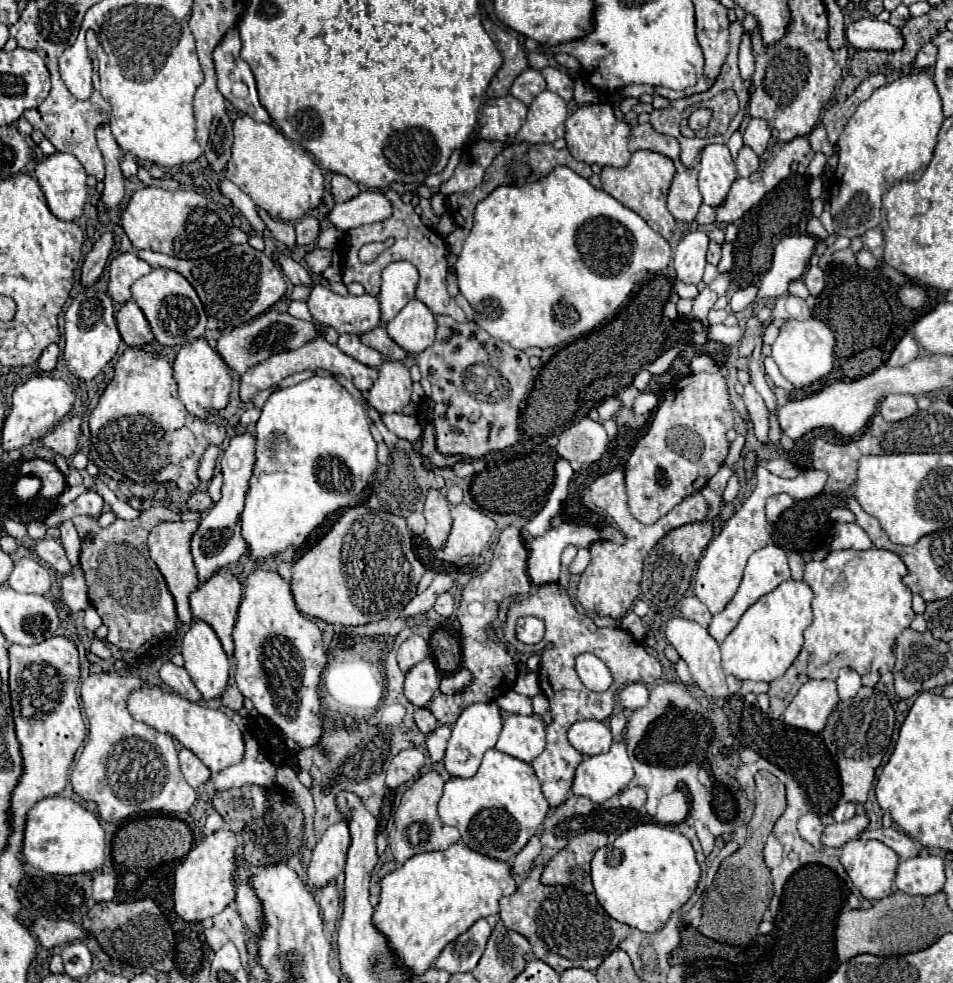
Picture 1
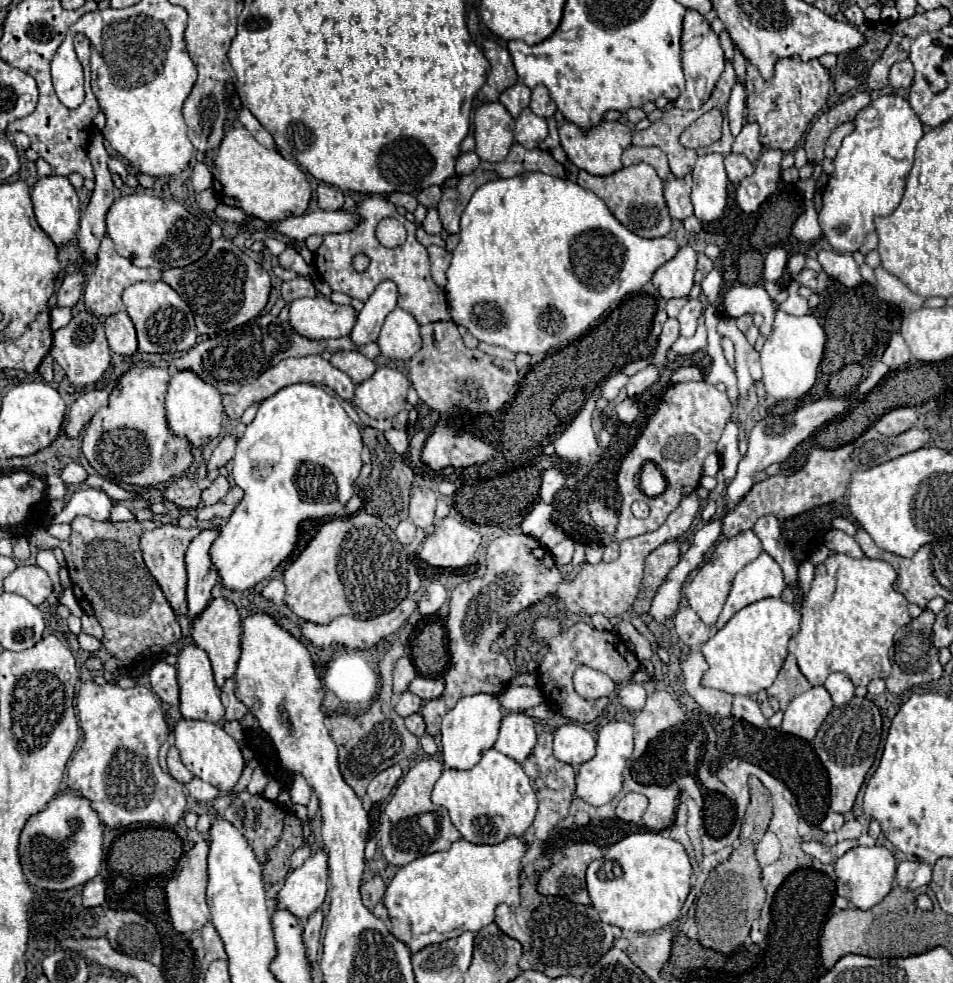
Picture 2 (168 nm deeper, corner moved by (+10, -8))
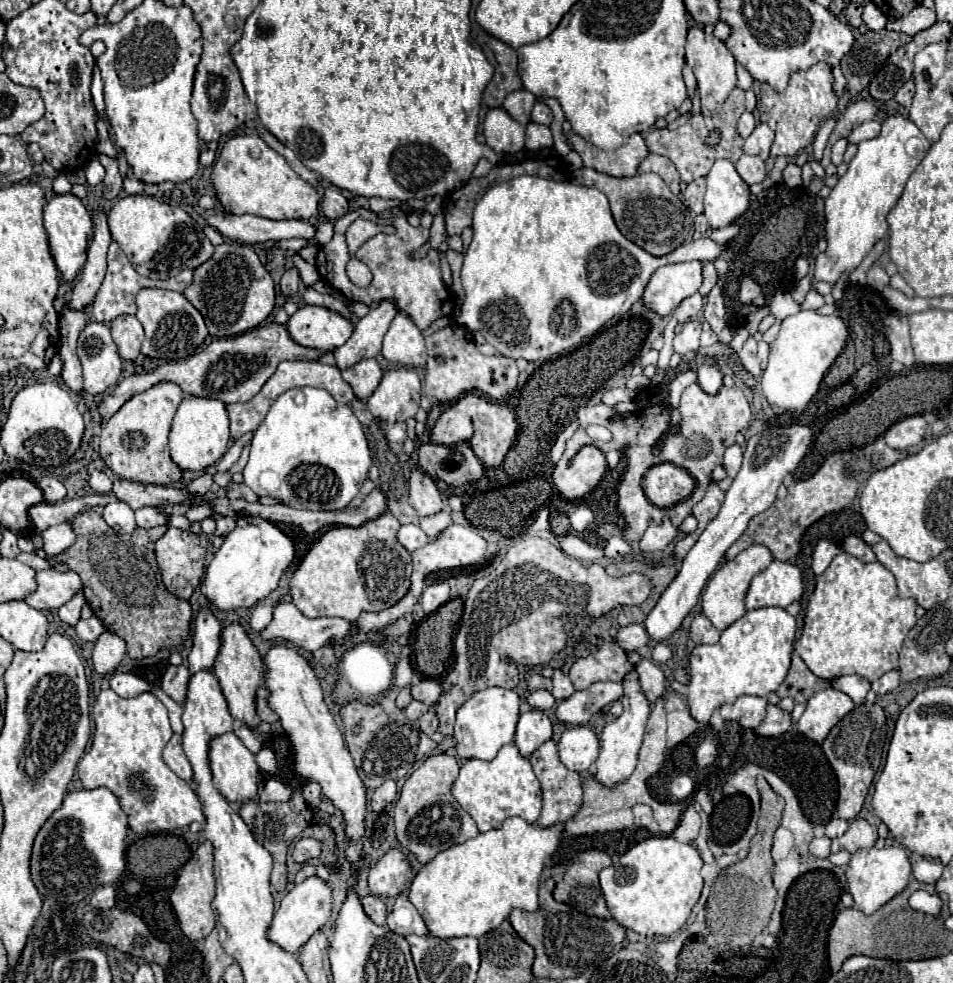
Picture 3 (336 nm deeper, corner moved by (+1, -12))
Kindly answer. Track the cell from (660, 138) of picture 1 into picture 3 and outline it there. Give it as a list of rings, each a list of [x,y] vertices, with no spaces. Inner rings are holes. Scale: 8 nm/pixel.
[[[649,153],[649,155],[641,161],[641,165],[639,165],[639,173],[647,173],[647,171],[657,173],[657,175],[669,185],[669,189],[671,189],[675,195],[679,195],[679,191],[681,191],[681,179],[679,179],[679,173],[677,173],[675,165],[673,165],[667,157]]]

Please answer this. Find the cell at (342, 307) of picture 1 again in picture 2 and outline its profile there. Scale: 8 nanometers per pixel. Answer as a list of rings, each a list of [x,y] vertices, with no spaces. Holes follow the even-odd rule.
[[[324,295],[304,297],[290,303],[290,325],[306,339],[336,339],[350,335],[356,311],[350,305],[336,305]]]

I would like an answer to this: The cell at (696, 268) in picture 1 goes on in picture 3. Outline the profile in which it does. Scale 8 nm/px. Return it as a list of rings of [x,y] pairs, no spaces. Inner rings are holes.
[[[701,261],[659,267],[645,289],[643,301],[659,315],[669,315],[685,297],[697,293],[701,281]]]

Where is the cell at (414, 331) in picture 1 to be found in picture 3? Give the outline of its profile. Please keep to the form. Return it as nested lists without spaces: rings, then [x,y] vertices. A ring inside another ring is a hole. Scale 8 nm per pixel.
[[[397,313],[385,339],[383,357],[391,363],[403,363],[411,367],[423,367],[427,361],[427,349],[421,329],[405,313]]]

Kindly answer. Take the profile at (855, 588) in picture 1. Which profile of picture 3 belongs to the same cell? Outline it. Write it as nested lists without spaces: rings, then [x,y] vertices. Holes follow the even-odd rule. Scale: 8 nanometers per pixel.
[[[841,551],[815,585],[795,651],[821,679],[861,675],[873,683],[897,669],[903,639],[917,621],[915,607],[913,599],[897,597],[895,577],[887,567],[879,561],[863,563]]]

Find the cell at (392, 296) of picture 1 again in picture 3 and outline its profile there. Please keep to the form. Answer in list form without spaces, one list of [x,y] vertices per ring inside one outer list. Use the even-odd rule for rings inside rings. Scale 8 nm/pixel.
[[[383,299],[363,319],[359,319],[355,323],[355,331],[351,339],[339,349],[335,349],[335,359],[339,369],[347,369],[361,359],[375,357],[381,351],[383,337],[395,315],[397,315],[397,307],[393,299]]]

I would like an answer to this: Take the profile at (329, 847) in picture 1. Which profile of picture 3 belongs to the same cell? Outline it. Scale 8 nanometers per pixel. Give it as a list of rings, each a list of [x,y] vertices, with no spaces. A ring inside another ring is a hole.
[[[313,875],[309,879],[305,879],[303,883],[297,883],[281,901],[279,909],[275,911],[273,923],[269,927],[267,937],[271,941],[275,941],[279,947],[283,947],[289,953],[295,953],[301,945],[307,943],[307,939],[325,925],[325,921],[331,917],[331,901],[333,901],[333,893],[331,893],[331,885],[327,881],[323,881],[321,877]]]

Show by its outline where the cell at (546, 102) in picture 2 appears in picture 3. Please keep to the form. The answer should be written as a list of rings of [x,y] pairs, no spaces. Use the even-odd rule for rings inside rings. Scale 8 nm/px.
[[[537,101],[535,107],[533,107],[533,113],[531,113],[531,121],[535,123],[541,123],[541,125],[549,125],[553,119],[553,113],[551,109],[543,103],[543,101]]]

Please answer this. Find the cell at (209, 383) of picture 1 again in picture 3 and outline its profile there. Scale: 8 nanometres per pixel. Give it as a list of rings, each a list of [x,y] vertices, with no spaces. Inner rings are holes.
[[[185,395],[173,425],[171,425],[171,435],[169,435],[169,449],[171,449],[171,459],[183,469],[183,471],[201,471],[205,467],[215,465],[225,451],[229,449],[229,417],[223,401],[211,399],[211,397],[193,397]]]

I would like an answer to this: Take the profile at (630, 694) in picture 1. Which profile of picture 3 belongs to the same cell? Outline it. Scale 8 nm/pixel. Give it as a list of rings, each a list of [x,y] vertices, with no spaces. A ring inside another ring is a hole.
[[[645,657],[641,659],[641,663],[635,669],[639,673],[641,691],[645,693],[649,703],[657,701],[657,697],[661,697],[663,691],[665,691],[665,675],[663,675],[663,671],[651,659],[645,659]]]

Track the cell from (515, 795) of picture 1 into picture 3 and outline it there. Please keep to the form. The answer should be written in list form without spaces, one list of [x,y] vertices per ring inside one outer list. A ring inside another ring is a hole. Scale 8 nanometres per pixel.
[[[513,743],[501,747],[493,761],[479,761],[479,759],[465,761],[461,765],[457,781],[453,783],[451,793],[457,799],[457,803],[473,817],[481,833],[489,829],[499,829],[507,817],[521,817],[531,825],[535,825],[543,809],[541,787],[531,769],[531,763],[529,759],[519,755]]]

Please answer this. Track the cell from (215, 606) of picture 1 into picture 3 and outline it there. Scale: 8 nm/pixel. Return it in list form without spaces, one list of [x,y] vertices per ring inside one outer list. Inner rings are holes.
[[[229,623],[229,625],[223,627],[223,631],[221,631],[221,649],[219,649],[219,655],[215,659],[213,671],[215,671],[215,677],[219,679],[223,695],[227,699],[229,713],[235,719],[243,721],[245,725],[257,727],[259,717],[255,713],[255,689],[259,687],[259,683],[263,679],[263,661],[261,661],[261,655],[255,649],[255,645],[251,643],[251,639],[249,639],[243,625]]]

